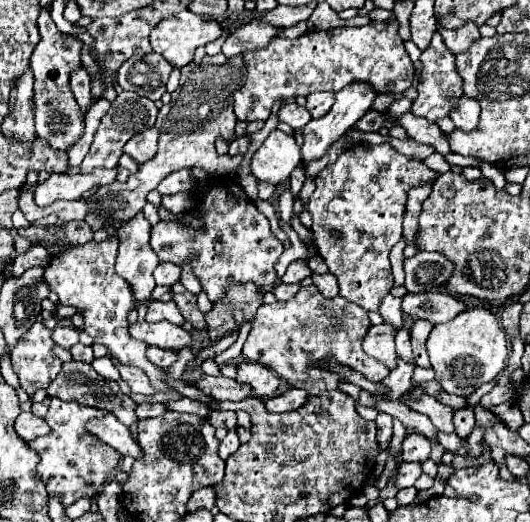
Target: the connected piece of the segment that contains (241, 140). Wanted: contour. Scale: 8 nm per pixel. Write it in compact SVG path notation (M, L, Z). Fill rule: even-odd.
M244 134L244 136L238 136L238 138L234 138L234 140L232 140L232 144L230 144L230 150L228 150L228 152L244 154L244 152L248 150L248 146L250 146L250 136L248 136L248 134Z

